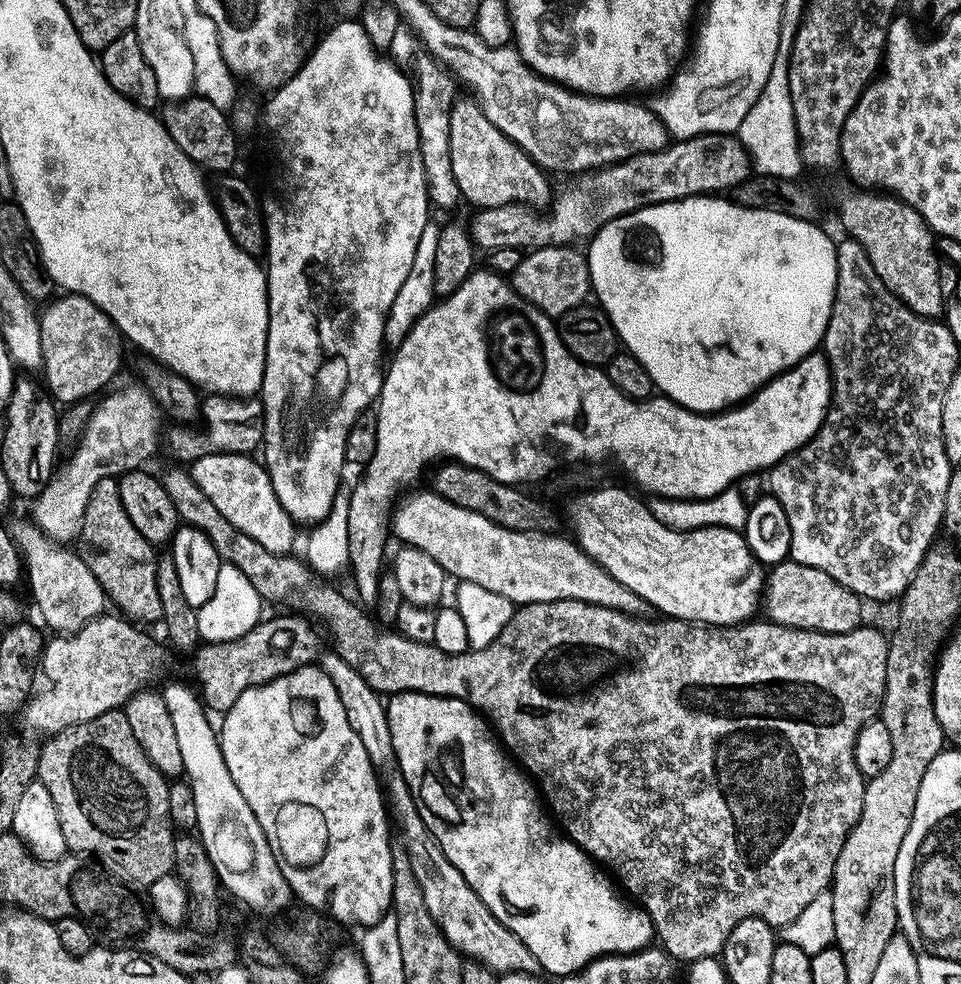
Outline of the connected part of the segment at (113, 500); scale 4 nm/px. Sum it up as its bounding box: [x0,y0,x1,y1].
[82,492,162,622]

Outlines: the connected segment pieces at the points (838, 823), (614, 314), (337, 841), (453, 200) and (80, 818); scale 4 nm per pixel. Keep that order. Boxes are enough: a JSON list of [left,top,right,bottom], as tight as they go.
[[162,466,890,962],[586,194,836,414],[218,666,394,926],[388,30,461,208],[34,711,176,886]]

